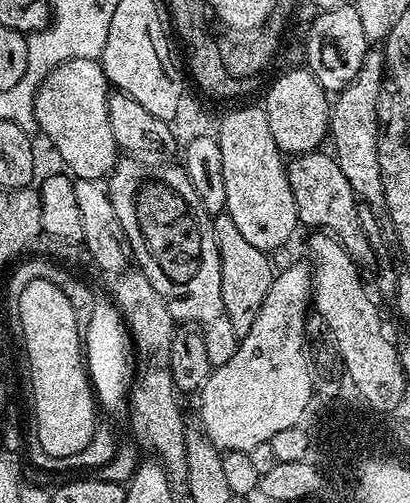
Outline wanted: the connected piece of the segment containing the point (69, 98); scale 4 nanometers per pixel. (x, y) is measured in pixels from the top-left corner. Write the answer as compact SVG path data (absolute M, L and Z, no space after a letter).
M72 58L56 66L34 96L34 113L38 132L50 139L51 146L66 163L65 171L71 177L79 180L106 180L113 172L120 159L120 149L116 138L112 138L112 122L108 122L108 81L98 60Z

